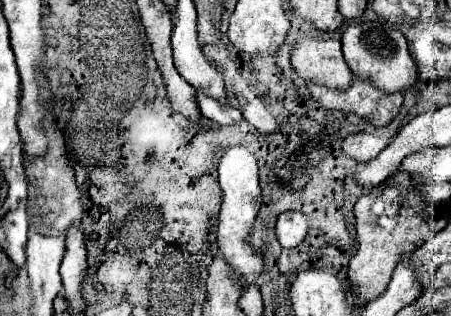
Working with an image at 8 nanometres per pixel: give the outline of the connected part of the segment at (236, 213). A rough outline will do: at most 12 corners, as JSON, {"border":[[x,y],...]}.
{"border":[[226,147],[218,163],[218,249],[238,273],[262,271],[246,245],[262,203],[256,155]]}

